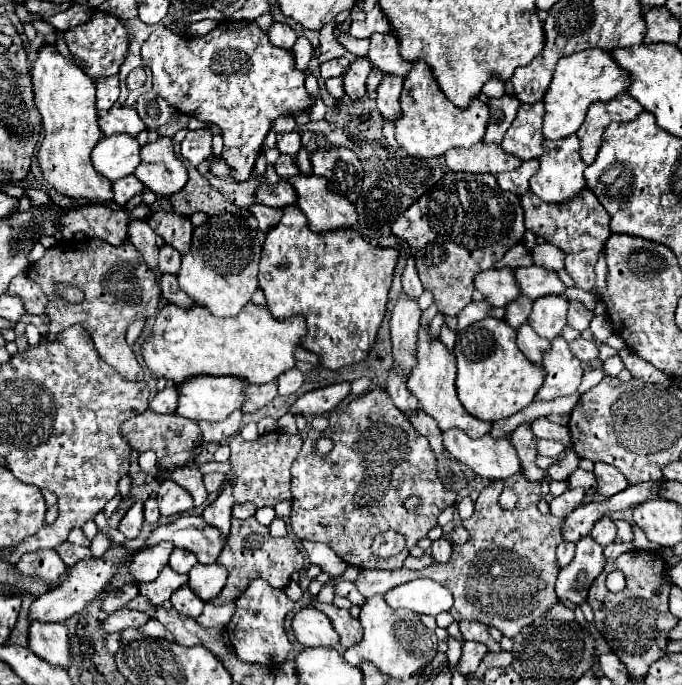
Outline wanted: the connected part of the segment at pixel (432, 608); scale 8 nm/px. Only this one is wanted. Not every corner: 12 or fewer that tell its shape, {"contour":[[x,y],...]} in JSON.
{"contour":[[414,579],[384,595],[394,609],[438,615],[452,593],[432,579]]}

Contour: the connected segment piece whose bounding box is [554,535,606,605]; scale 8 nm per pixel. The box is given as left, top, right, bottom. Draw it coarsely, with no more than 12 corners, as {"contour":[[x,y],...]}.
{"contour":[[590,537],[576,543],[576,557],[560,569],[556,595],[582,605],[604,569],[602,547]]}

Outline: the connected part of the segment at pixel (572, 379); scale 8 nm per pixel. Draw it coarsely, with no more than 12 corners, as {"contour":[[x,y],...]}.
{"contour":[[564,337],[552,341],[538,401],[572,395],[584,373]]}

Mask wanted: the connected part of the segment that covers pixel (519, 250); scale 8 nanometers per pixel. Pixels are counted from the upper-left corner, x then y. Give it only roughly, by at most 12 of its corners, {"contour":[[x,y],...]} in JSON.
{"contour":[[522,243],[496,263],[510,269],[532,265],[532,255]]}

